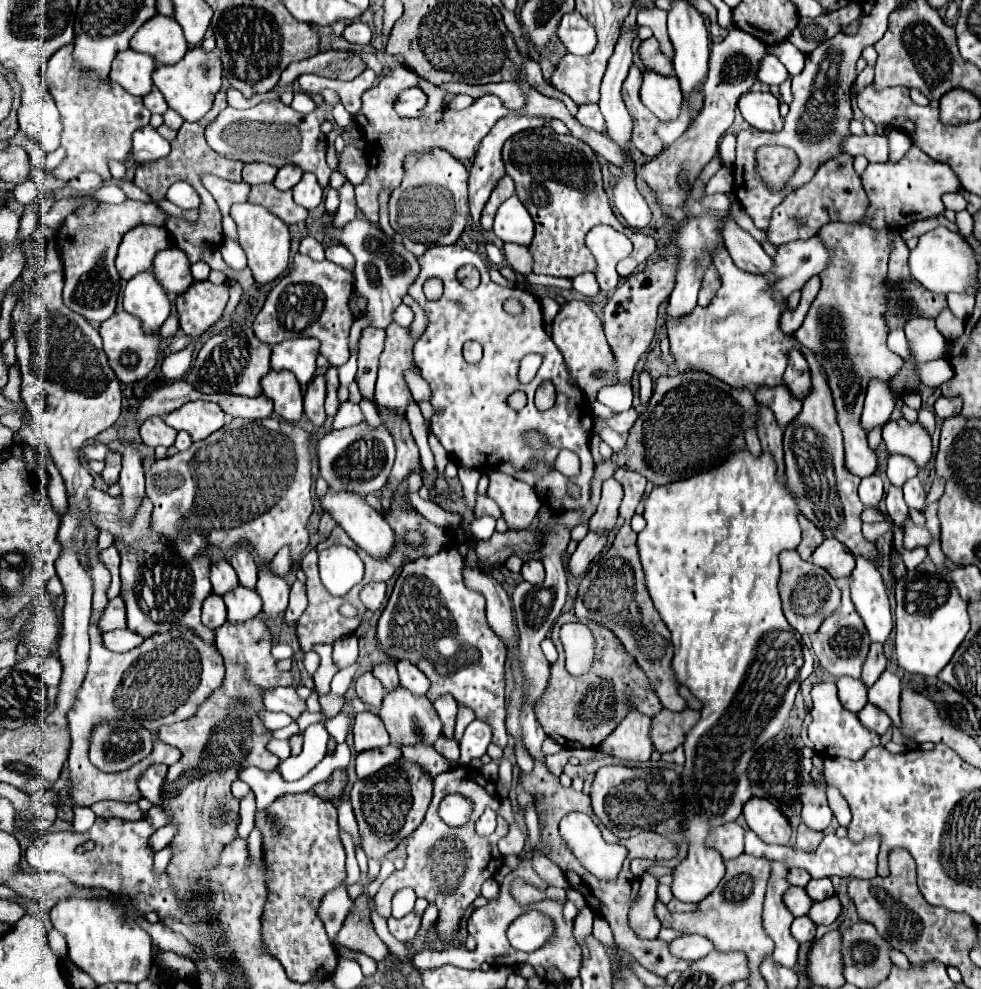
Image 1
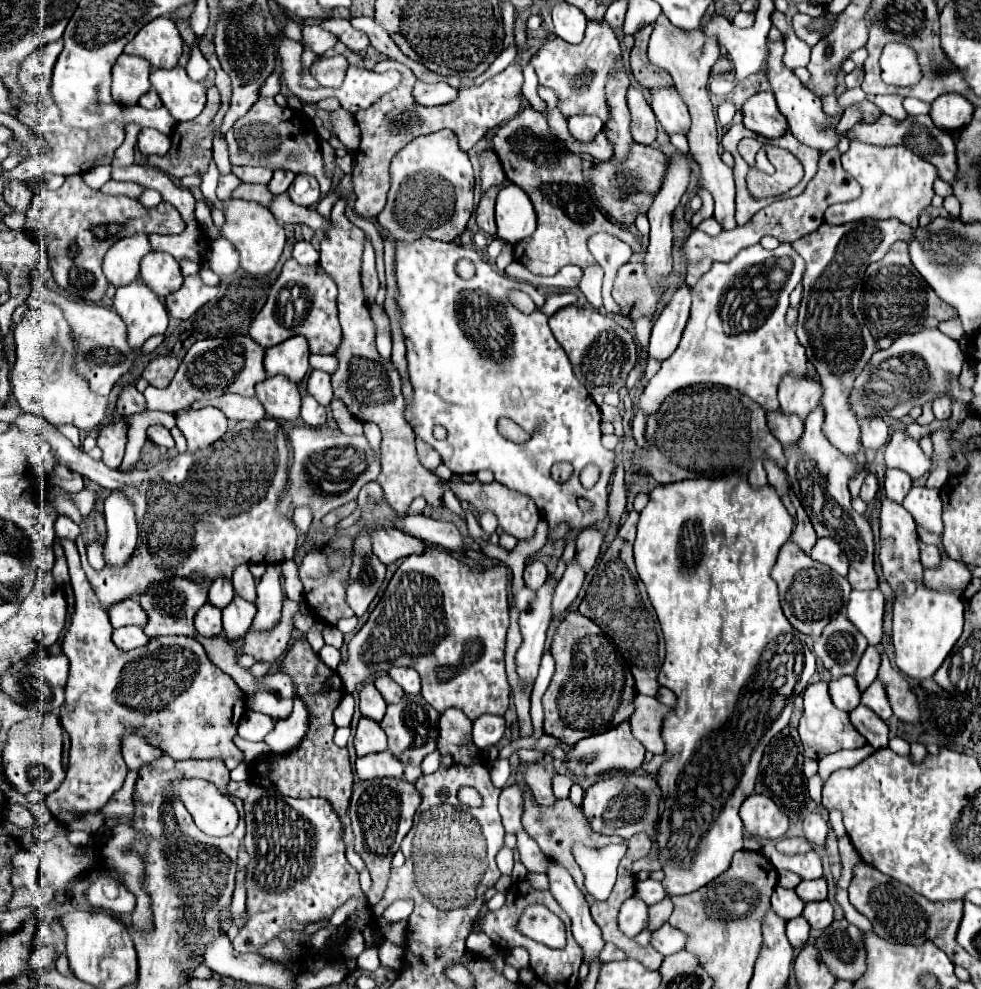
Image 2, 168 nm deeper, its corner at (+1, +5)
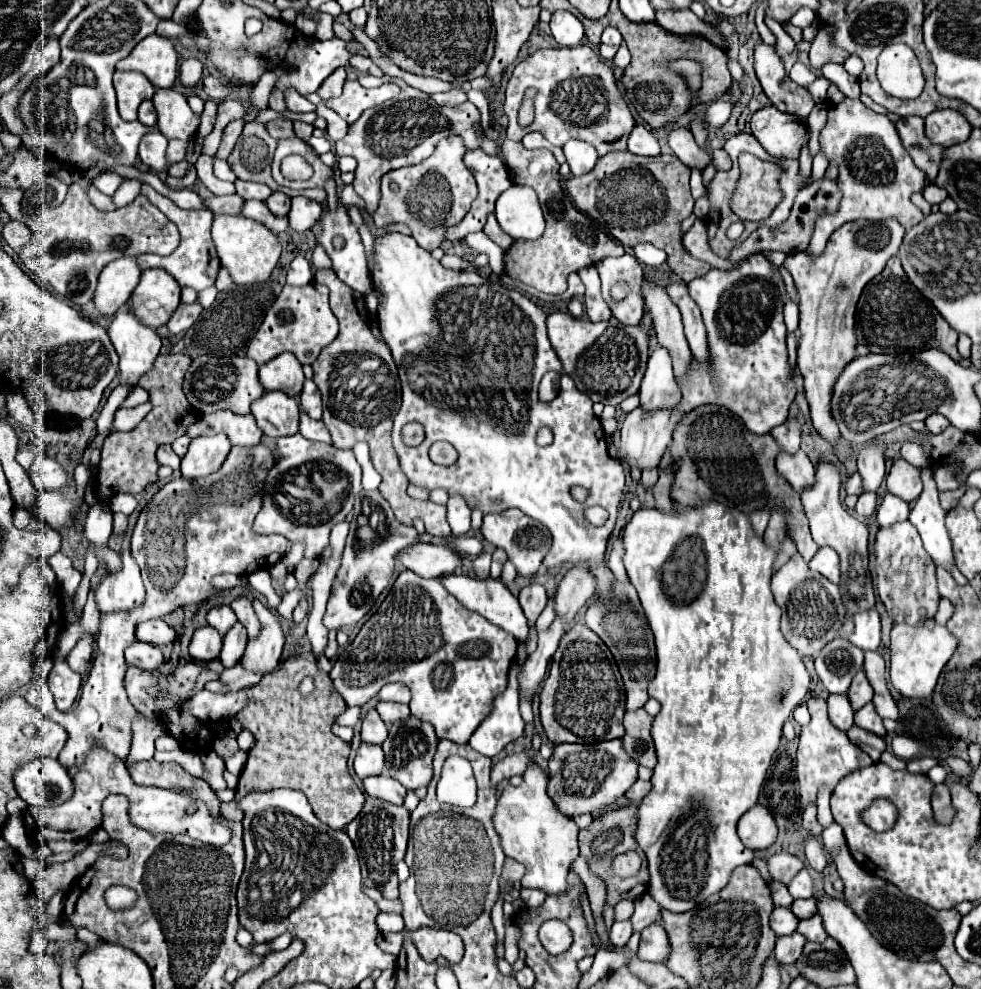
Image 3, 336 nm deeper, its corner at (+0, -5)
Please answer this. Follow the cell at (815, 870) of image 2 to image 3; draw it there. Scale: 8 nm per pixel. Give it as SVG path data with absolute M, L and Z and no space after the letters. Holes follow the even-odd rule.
M802 869L788 885L788 891L794 899L810 899L814 897L814 887L812 887L812 879L808 875L806 869Z

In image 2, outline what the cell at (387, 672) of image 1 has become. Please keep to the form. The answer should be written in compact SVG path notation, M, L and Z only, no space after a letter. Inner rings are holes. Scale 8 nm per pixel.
M387 673L385 675L379 675L375 679L375 687L381 691L381 695L383 695L383 699L387 703L397 703L397 699L403 697L403 689Z

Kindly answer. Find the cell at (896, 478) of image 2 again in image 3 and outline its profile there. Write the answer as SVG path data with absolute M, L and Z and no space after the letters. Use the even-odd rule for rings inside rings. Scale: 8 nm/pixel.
M886 493L884 499L882 499L880 509L876 511L876 521L878 521L880 527L890 527L894 523L906 521L908 511L910 511L910 507L904 501L898 501L898 497Z

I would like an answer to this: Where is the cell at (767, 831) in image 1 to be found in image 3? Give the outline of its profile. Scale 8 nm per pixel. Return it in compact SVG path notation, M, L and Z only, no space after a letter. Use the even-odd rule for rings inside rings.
M754 805L738 821L738 837L750 849L768 849L778 835L778 827L770 811L762 805Z

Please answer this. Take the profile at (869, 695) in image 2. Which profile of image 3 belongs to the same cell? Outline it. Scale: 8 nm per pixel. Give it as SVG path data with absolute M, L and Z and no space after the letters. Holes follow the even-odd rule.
M868 703L868 705L864 705L860 711L856 711L854 723L856 723L858 727L874 733L874 735L880 735L880 737L884 737L884 733L886 733L886 729L884 729L884 725L882 725L882 719L878 717L878 713L876 713L876 709L874 709L872 703Z

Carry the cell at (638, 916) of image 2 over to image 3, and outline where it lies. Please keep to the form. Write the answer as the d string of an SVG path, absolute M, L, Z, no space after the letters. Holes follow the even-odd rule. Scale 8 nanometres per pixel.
M616 921L616 923L610 927L608 935L610 935L610 943L612 943L612 945L624 947L624 945L628 943L630 935L632 935L632 925L630 925L630 921Z

